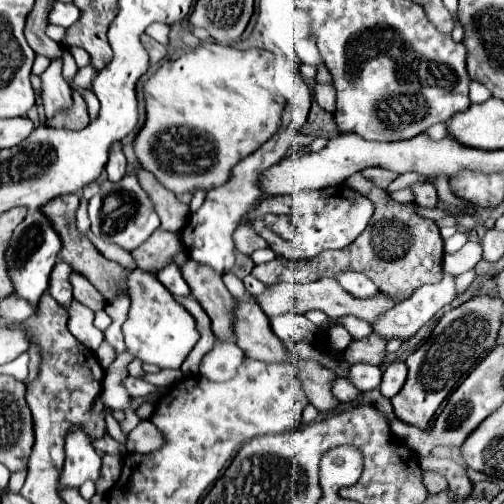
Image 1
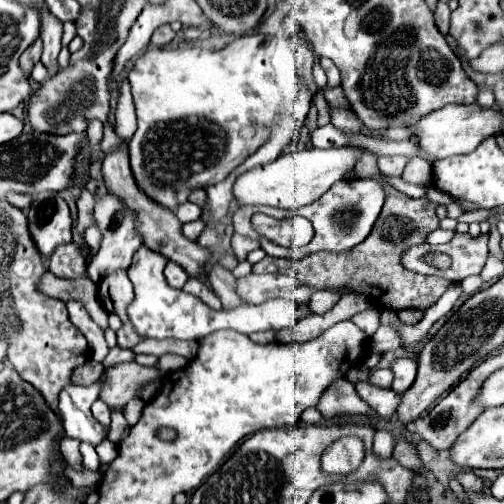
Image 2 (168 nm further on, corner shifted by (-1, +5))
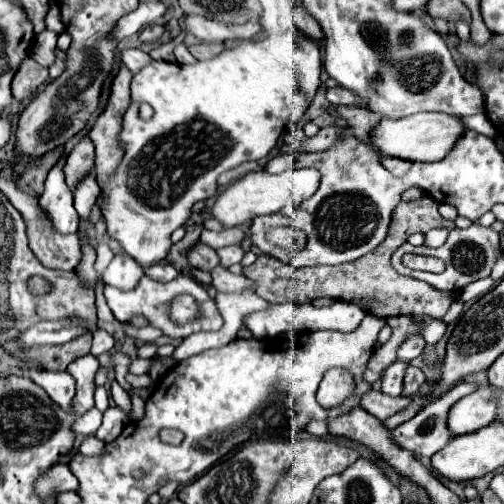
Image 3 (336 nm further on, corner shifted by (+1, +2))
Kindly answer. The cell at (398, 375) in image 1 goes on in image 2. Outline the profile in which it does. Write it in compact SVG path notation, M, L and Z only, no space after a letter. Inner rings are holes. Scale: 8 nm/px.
M394 359L390 365L394 373L392 391L404 393L416 379L416 359Z

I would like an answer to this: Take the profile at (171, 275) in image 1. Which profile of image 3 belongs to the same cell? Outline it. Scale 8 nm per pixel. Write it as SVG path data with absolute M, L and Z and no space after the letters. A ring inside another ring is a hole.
M160 262L160 264L148 266L146 268L146 276L156 280L156 282L170 282L170 280L174 280L174 276L178 276L178 270L174 266L170 266L170 264Z

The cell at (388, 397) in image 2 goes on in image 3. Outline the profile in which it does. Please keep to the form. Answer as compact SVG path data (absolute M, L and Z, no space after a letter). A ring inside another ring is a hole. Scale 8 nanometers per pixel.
M370 390L370 392L366 392L366 396L362 398L362 408L364 408L368 414L376 416L378 420L390 418L392 414L404 410L408 404L410 404L410 398L404 398L404 396L392 398L392 396L386 396L386 394L380 392L380 390Z

